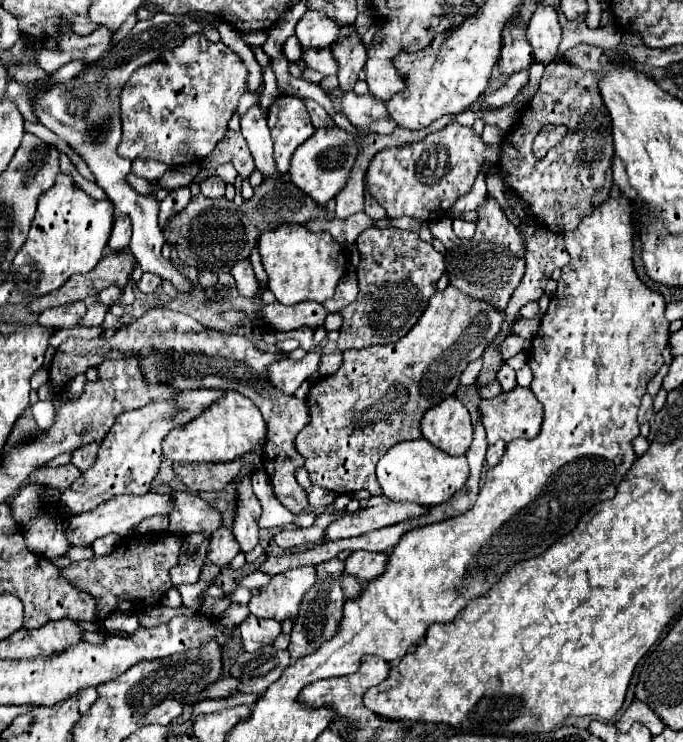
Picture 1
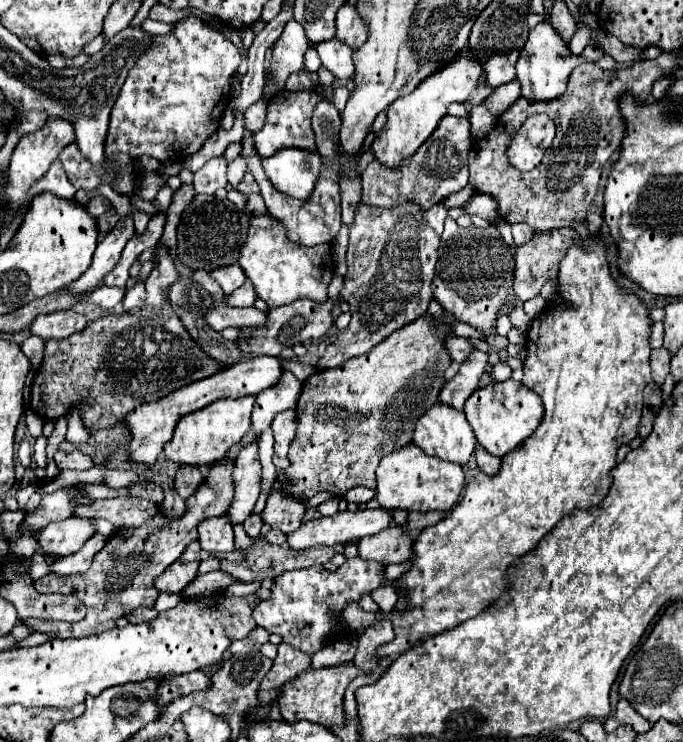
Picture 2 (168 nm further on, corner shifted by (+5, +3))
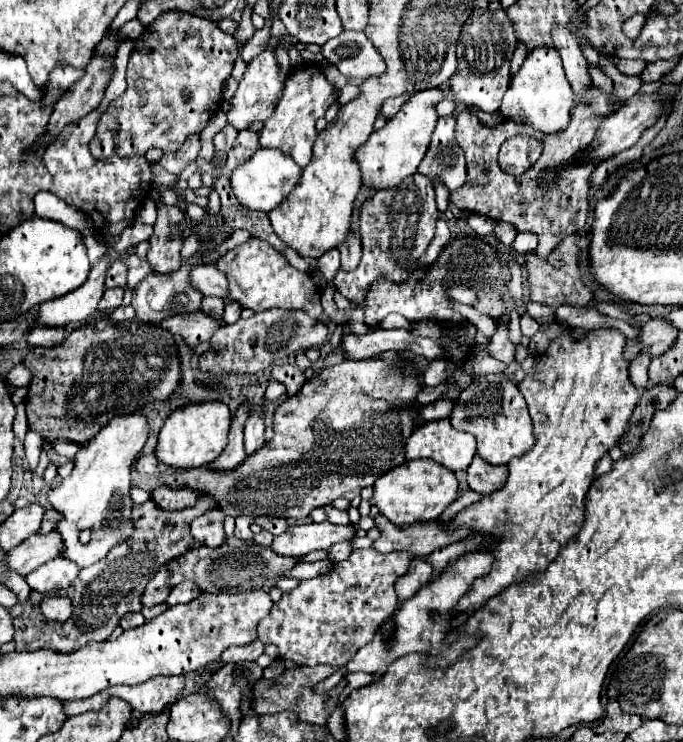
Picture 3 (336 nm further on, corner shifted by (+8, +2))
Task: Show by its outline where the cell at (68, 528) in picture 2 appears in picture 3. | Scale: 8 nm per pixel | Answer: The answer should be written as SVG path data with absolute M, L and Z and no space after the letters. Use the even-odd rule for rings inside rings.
M49 532L45 536L33 534L25 542L21 542L21 546L15 546L5 556L5 564L9 572L27 576L29 572L49 562L51 558L57 558L59 554L61 554L61 536L57 532Z

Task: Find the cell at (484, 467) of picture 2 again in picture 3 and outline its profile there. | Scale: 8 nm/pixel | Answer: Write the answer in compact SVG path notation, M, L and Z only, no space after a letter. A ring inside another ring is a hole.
M475 456L467 468L467 486L479 494L491 494L505 484L507 474L507 466L491 466L481 456Z

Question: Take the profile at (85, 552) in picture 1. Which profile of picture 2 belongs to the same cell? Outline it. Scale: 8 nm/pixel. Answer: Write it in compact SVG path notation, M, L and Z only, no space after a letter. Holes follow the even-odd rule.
M18 537L10 541L10 549L20 557L30 557L34 551L40 549L40 545L36 543L34 537Z

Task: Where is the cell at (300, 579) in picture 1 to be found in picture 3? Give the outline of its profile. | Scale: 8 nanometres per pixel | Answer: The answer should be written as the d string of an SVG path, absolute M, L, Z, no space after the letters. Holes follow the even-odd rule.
M373 548L353 550L347 560L335 564L327 574L303 580L295 590L283 592L283 598L259 622L259 640L263 644L275 644L281 658L289 658L297 666L345 666L373 638L381 622L397 610L395 580L407 574L409 562L411 556L405 552L381 554Z

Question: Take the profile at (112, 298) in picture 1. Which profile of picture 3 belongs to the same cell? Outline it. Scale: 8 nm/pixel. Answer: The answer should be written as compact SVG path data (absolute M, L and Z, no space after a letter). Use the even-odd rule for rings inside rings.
M115 260L107 270L105 286L107 288L115 288L115 286L125 288L125 284L127 284L127 264L125 264L125 260Z

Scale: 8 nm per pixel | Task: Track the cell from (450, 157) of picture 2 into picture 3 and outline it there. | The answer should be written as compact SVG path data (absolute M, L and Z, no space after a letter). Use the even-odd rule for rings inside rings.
M439 118L431 146L417 170L419 174L425 174L429 178L441 176L443 184L449 190L461 188L467 176L465 158L455 142L453 128L455 128L455 118Z

